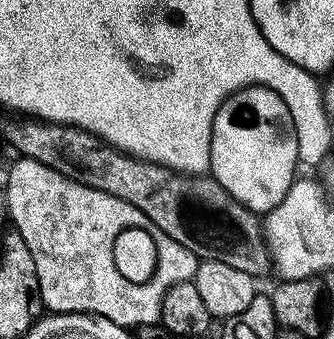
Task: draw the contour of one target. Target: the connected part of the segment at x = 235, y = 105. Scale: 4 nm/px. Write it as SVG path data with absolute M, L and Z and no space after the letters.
M249 85L231 93L218 107L210 143L211 176L230 194L257 215L267 215L297 180L300 144L290 119L290 107L272 89Z

